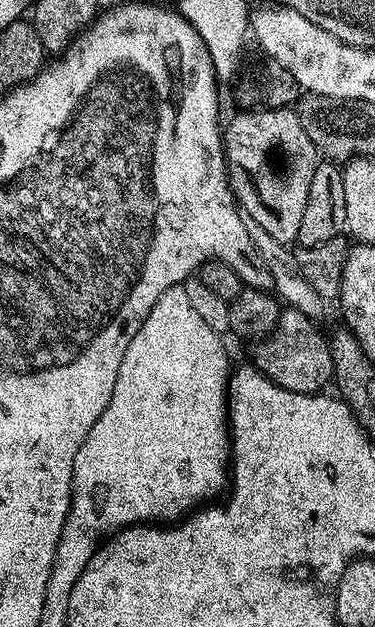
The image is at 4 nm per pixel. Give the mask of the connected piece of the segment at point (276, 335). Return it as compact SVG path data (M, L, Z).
M292 308L281 311L277 329L267 338L260 339L253 350L252 365L266 374L275 384L300 394L319 394L325 385L334 381L333 361L329 351L329 338L321 335L318 323L303 312Z

